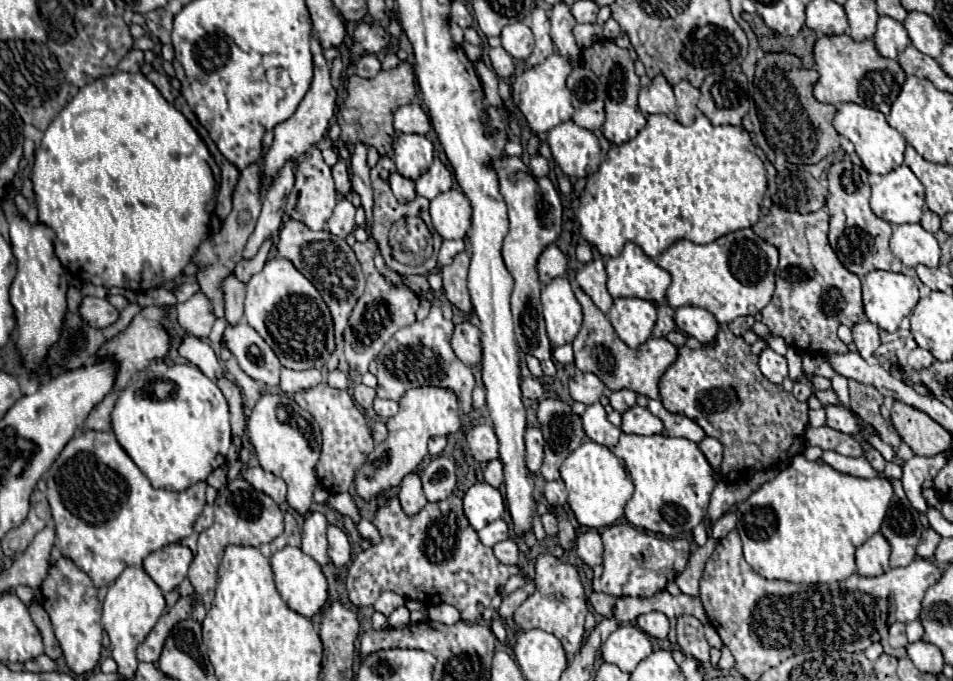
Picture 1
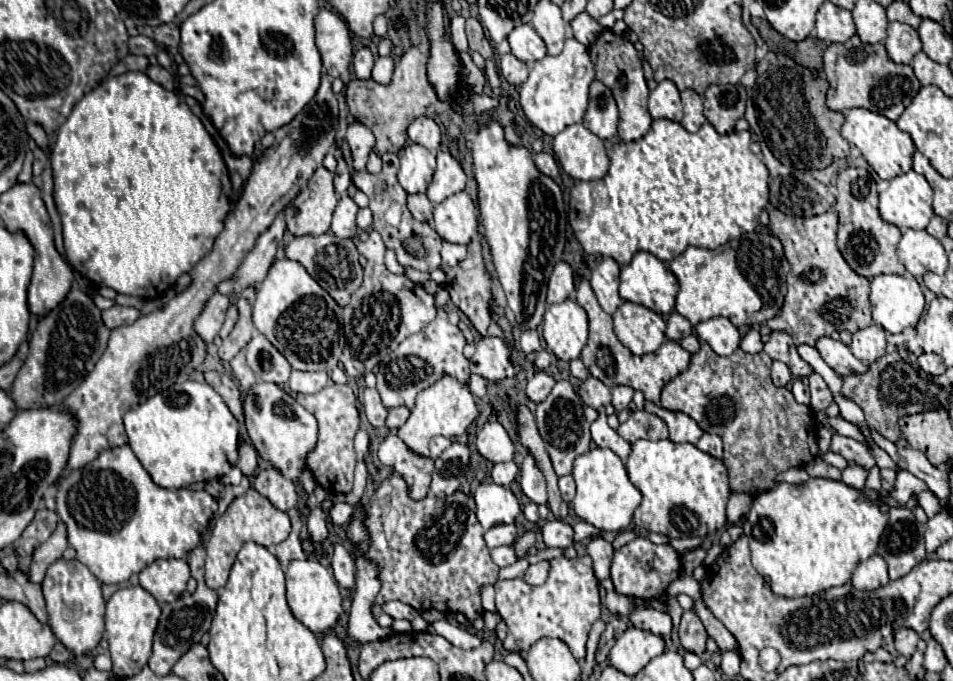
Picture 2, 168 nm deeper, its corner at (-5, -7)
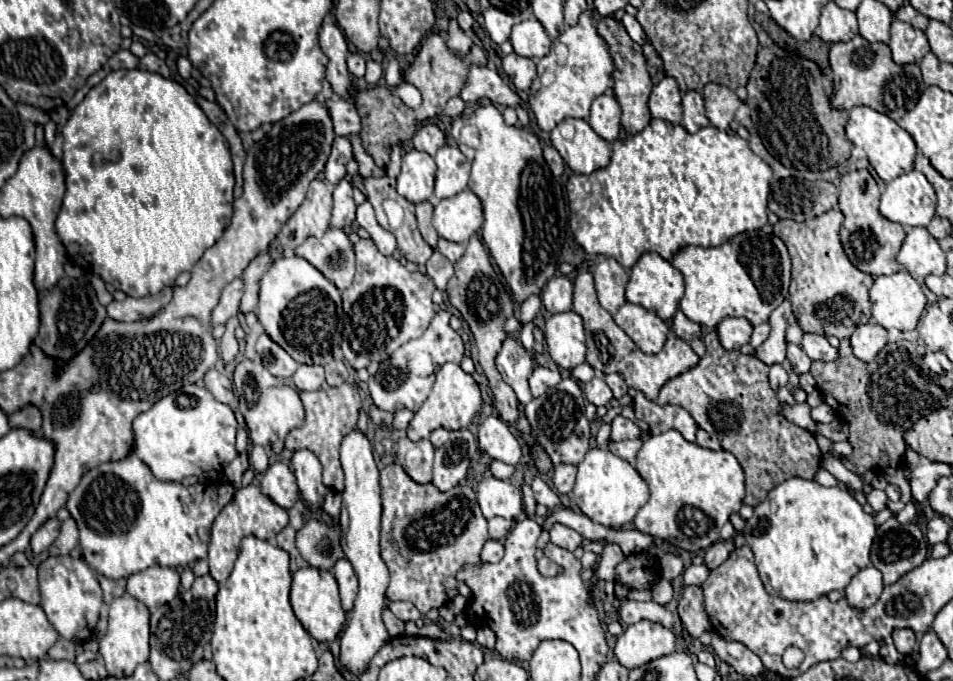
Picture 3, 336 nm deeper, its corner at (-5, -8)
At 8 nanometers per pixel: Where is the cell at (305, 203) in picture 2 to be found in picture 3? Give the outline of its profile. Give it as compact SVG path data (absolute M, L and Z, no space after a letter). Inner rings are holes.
M321 179L311 181L305 201L279 231L277 235L279 245L283 249L295 249L307 237L323 235L329 229L331 207L333 207L333 199L329 185Z

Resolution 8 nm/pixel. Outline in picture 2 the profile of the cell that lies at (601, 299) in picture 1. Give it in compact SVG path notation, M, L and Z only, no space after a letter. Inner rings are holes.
M605 258L597 268L591 270L591 288L607 314L613 314L621 304L619 296L619 264L613 258Z

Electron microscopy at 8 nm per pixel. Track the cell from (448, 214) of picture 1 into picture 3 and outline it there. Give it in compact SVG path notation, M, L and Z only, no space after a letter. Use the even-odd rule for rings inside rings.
M471 189L441 199L433 211L433 225L439 237L455 243L467 243L483 225L483 207Z

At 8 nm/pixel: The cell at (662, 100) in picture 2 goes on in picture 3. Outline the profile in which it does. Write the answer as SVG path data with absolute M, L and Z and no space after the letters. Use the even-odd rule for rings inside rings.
M663 77L649 95L649 109L653 117L665 119L673 125L681 123L683 109L681 109L681 91L673 77Z

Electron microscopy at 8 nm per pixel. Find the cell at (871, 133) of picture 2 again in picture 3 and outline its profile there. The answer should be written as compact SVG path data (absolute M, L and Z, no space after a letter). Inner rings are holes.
M853 107L849 111L849 121L847 121L847 137L853 141L857 147L865 149L869 163L877 171L877 175L883 181L891 181L903 173L909 173L913 169L913 159L917 155L917 147L913 137L901 129L891 117L871 109L871 107Z

